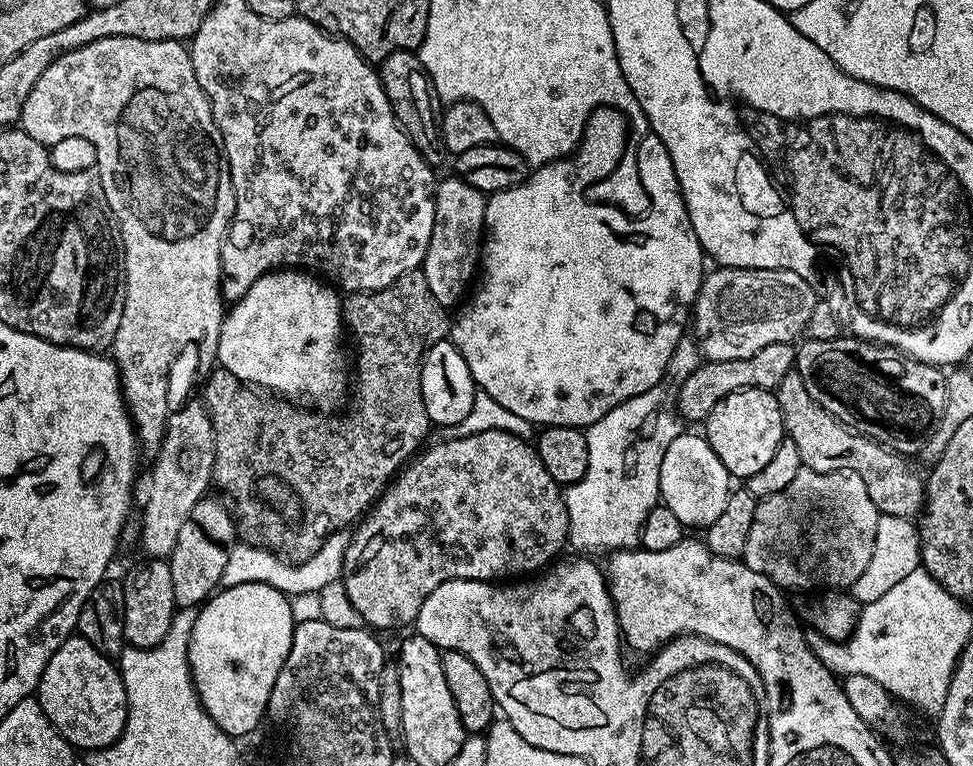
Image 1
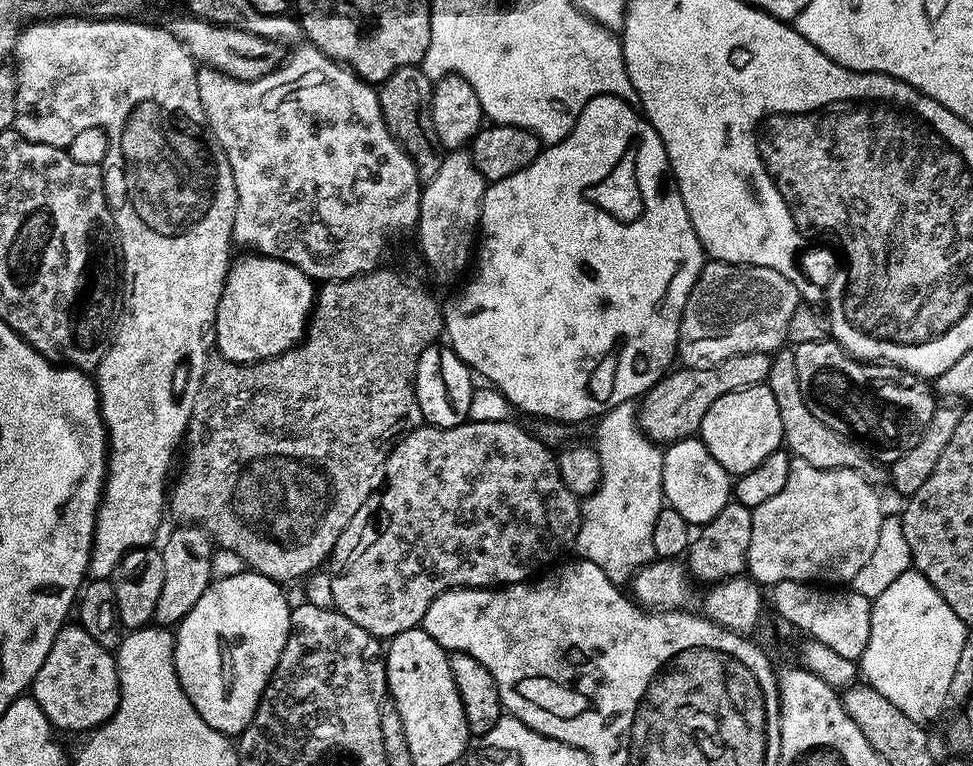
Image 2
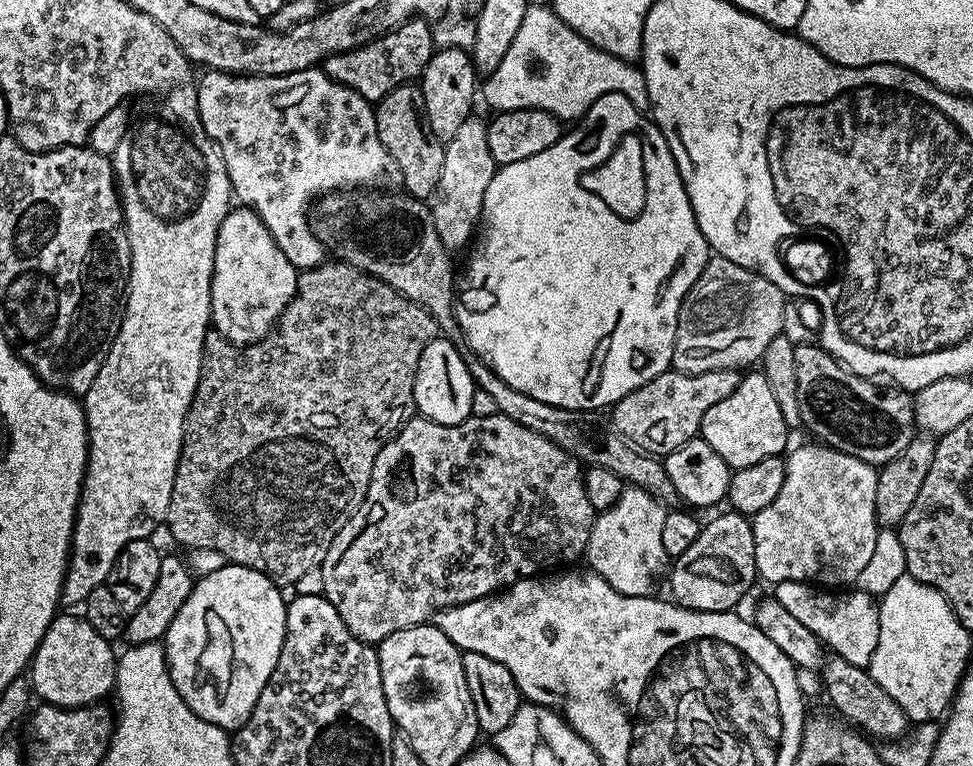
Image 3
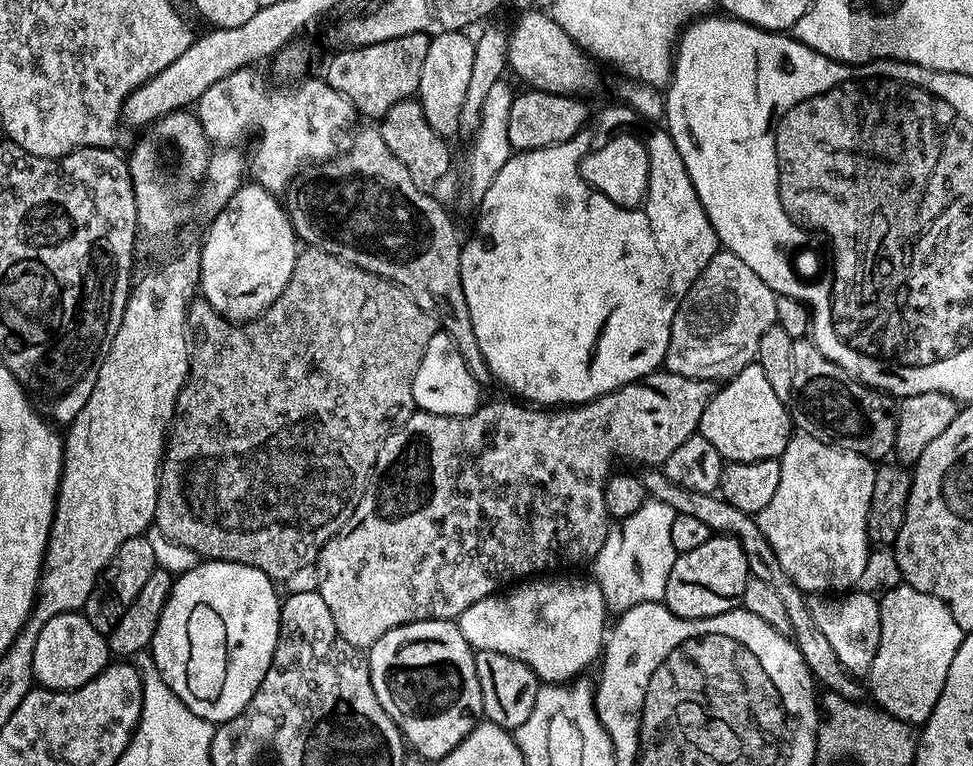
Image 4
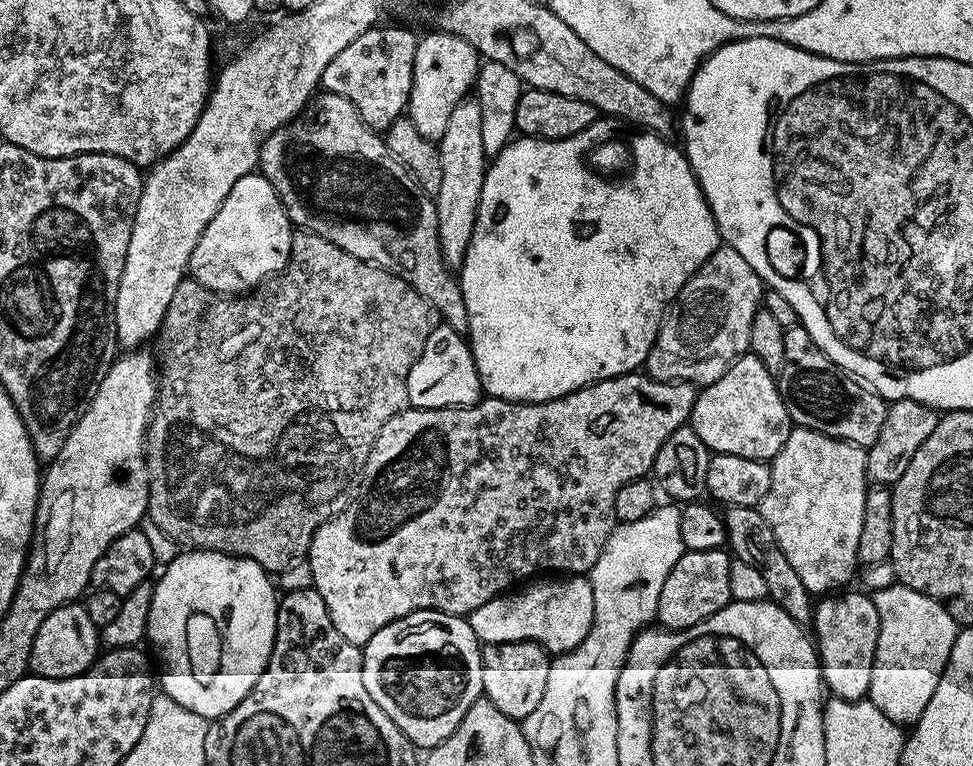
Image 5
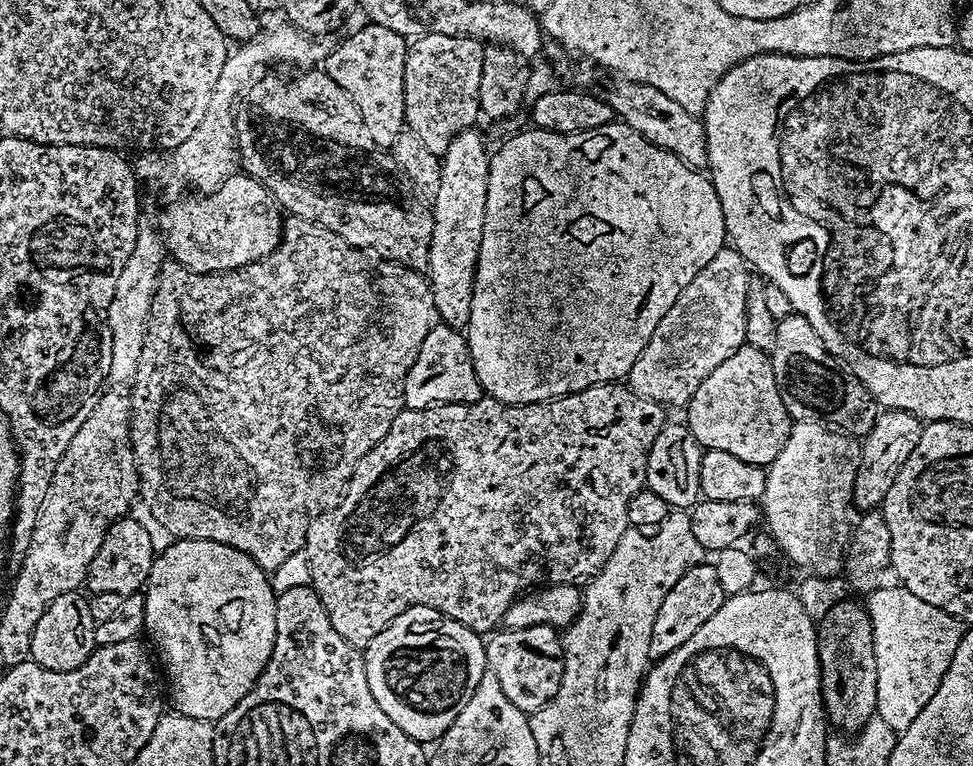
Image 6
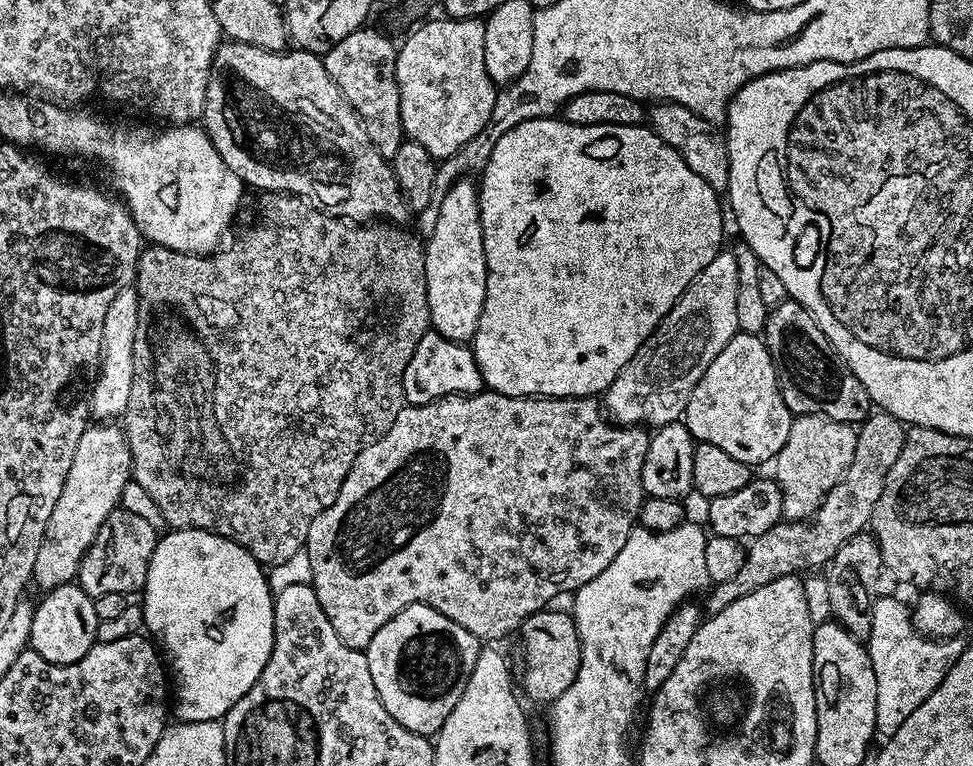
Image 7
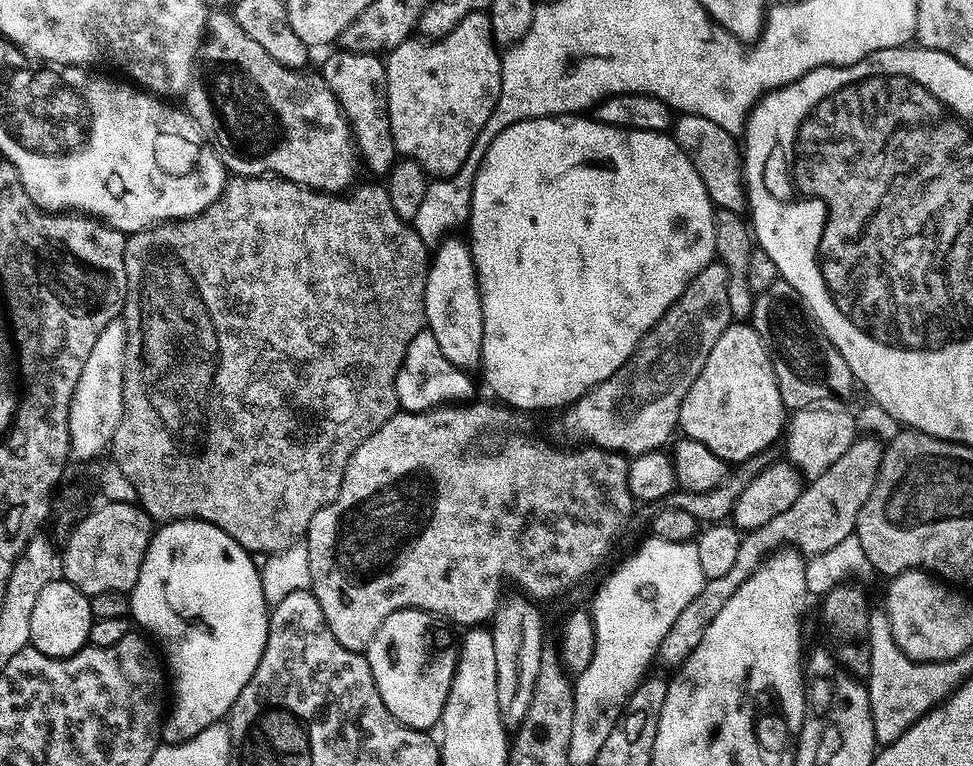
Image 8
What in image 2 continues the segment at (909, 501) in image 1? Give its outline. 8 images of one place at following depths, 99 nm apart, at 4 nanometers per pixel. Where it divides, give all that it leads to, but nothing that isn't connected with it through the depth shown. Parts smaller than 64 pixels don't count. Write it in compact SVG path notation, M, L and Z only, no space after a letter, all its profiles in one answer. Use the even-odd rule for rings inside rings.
M785 346L772 356L766 383L770 394L774 394L778 415L782 417L784 444L795 459L810 462L810 466L819 468L852 468L862 473L872 484L883 485L883 480L885 483L885 469L868 455L868 451L861 444L855 444L853 440L848 440L842 434L830 430L826 422L810 414L810 409L806 407L806 398L802 398L802 390L798 386L798 365L794 362L794 351L791 347Z

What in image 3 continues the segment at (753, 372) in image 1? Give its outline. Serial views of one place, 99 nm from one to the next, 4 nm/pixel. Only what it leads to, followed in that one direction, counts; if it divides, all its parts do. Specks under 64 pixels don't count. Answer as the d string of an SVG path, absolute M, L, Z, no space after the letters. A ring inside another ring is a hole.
M734 368L710 370L702 374L686 375L684 372L669 370L658 374L646 386L638 386L626 398L622 398L610 409L610 419L626 438L630 438L647 452L661 458L669 456L687 440L697 439L700 423L710 410L710 406L722 402L729 394L734 394L740 385L741 373Z

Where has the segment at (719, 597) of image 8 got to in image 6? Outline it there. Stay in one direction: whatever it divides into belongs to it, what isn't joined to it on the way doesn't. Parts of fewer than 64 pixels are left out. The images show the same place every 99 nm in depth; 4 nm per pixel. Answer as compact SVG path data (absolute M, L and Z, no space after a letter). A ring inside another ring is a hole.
M897 408L877 411L874 426L870 426L860 444L860 461L854 478L851 501L855 507L857 505L860 510L876 510L883 505L886 490L890 490L902 462L906 462L906 458L910 458L911 452L914 451L914 446L918 446L921 427L920 417L913 412Z

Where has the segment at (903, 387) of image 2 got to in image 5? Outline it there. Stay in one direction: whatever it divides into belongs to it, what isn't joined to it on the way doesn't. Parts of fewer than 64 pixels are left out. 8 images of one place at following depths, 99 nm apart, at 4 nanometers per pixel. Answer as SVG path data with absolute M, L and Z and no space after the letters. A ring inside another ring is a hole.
M799 322L784 330L784 341L786 358L778 373L778 383L793 425L849 440L865 450L871 448L882 430L882 422L886 422L888 404L884 397L834 363Z

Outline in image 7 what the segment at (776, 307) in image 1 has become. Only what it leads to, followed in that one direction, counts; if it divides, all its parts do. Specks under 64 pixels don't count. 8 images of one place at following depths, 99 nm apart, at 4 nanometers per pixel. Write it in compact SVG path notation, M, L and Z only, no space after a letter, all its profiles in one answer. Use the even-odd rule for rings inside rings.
M722 250L710 266L703 268L694 282L686 286L676 305L602 393L602 408L607 419L621 426L647 426L652 430L677 423L706 366L714 362L722 346L737 334L738 314L734 311L737 296L736 254L732 250Z

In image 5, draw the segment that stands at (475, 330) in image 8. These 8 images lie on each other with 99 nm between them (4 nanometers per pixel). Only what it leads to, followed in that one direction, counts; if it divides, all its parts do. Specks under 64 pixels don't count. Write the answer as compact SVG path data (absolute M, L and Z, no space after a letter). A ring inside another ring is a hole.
M466 98L454 106L446 134L438 142L442 158L442 186L434 197L438 214L438 238L442 258L449 269L459 269L474 234L478 202L482 198L484 173L490 163L482 146L482 106L475 98Z

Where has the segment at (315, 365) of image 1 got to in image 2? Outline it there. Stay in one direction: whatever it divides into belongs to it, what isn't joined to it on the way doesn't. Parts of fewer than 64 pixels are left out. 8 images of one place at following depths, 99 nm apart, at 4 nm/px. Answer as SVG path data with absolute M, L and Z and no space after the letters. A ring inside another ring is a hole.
M244 254L239 260L240 257L229 267L222 298L218 302L214 348L225 360L233 360L236 364L255 364L257 360L280 356L303 340L318 288L312 277L285 260L259 254Z

